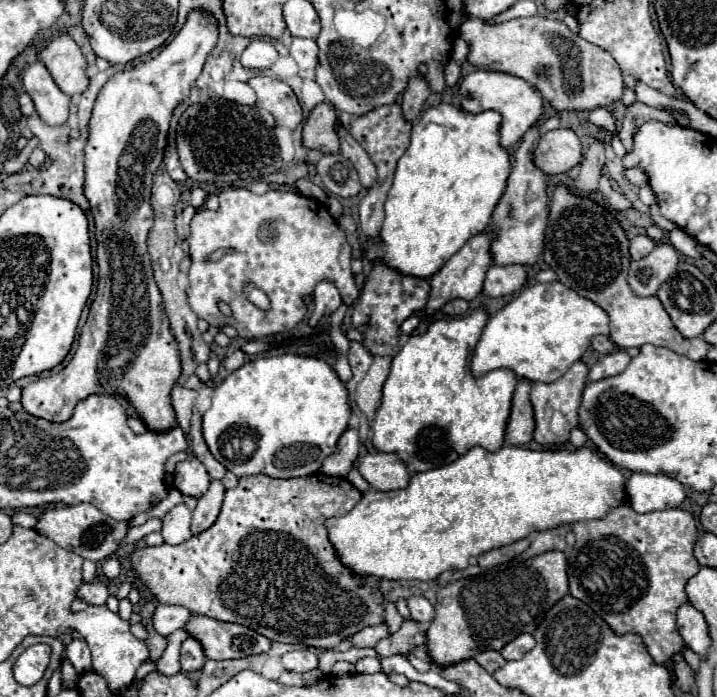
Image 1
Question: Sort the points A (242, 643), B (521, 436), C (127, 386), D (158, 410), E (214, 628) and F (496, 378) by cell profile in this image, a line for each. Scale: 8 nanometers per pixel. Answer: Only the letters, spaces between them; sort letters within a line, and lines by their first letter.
A E
B
C D
F

